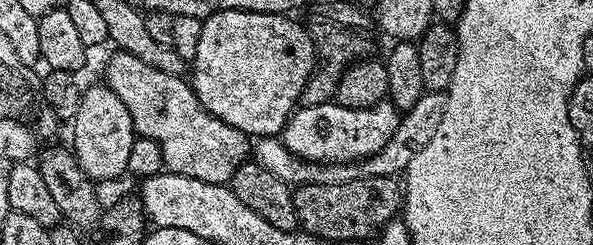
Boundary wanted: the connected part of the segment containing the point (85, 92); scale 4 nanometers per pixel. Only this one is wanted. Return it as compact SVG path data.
M104 84L98 86L86 85L81 92L79 112L71 119L73 126L73 143L71 149L77 157L79 168L94 183L109 182L112 178L124 175L127 171L127 159L131 153L131 144L135 137L131 112L127 112L123 100L111 92L111 88Z

